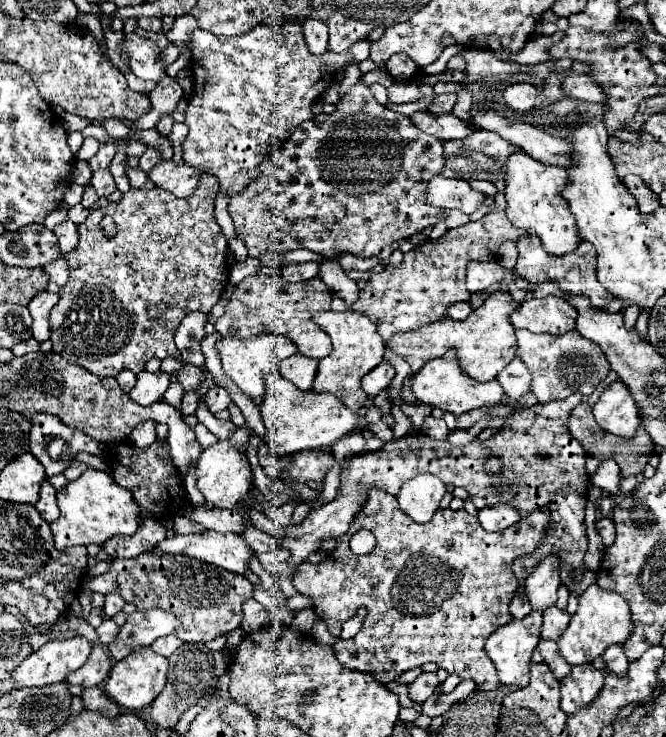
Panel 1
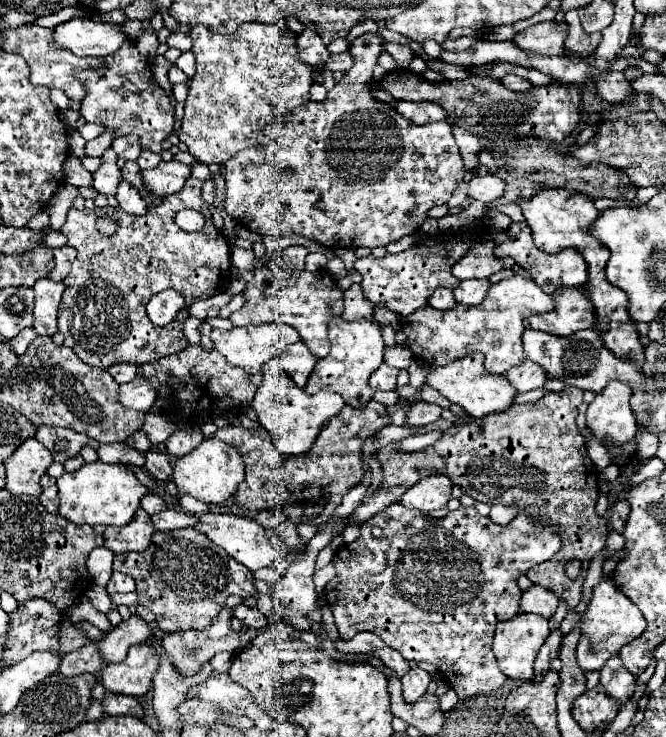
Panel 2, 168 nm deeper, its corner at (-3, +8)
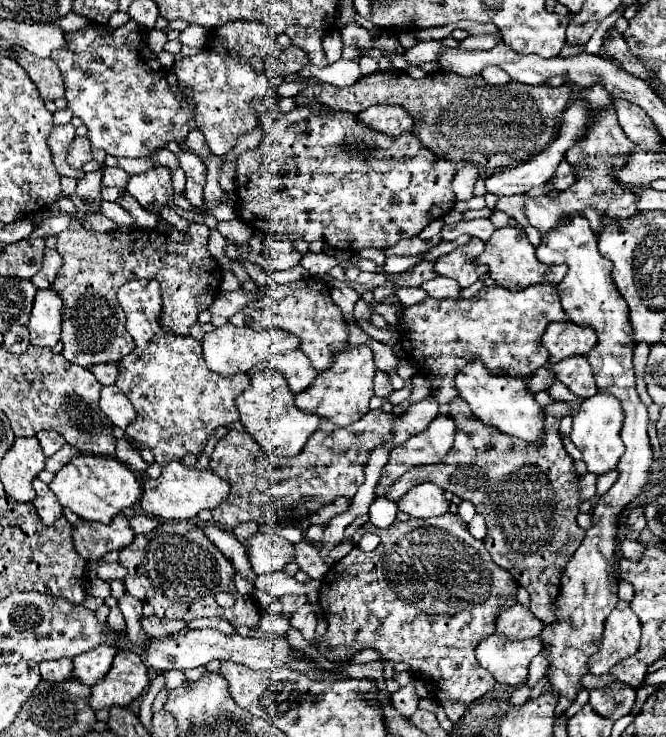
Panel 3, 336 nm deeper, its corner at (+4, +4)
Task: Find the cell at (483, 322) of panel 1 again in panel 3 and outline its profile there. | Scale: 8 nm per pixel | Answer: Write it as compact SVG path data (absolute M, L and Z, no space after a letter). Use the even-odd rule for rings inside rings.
M550 283L542 285L532 285L522 291L510 291L500 285L484 287L484 295L472 297L472 299L432 299L428 297L420 305L410 305L404 307L402 311L402 349L416 359L418 367L424 369L430 377L432 383L432 395L438 403L450 403L450 393L454 393L454 375L462 369L462 365L480 359L486 369L490 371L504 371L510 377L526 377L534 373L534 369L540 369L548 357L546 353L542 355L542 347L538 345L538 337L542 337L546 325L550 321L560 321L564 319L564 309L560 307L558 301L558 291Z

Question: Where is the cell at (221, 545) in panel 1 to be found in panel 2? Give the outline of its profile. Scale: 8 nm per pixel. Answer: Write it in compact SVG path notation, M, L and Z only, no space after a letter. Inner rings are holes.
M205 513L201 515L201 523L195 527L205 533L215 545L221 545L235 561L243 563L247 569L257 571L261 567L269 567L273 561L287 557L291 551L285 547L275 529L265 529L253 519L237 517L237 515L221 515L221 513Z

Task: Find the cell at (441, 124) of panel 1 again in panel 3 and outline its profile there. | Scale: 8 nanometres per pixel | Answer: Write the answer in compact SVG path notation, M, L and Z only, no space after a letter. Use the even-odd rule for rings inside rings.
M374 105L374 107L368 107L366 111L358 113L358 117L372 129L388 133L392 137L414 127L412 115L400 105Z

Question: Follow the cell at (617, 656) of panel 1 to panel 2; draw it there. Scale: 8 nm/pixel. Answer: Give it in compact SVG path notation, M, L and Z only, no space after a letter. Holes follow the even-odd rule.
M611 657L605 663L605 667L601 669L599 683L603 685L605 693L619 703L631 699L635 693L635 677L621 665L619 657Z

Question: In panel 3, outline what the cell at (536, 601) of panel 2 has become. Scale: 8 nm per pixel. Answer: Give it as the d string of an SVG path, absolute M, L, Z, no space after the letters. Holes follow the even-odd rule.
M516 603L510 609L504 609L496 621L496 631L506 633L506 637L514 637L514 639L536 637L542 633L544 627L546 627L544 621L534 617L530 607L524 607L522 603Z

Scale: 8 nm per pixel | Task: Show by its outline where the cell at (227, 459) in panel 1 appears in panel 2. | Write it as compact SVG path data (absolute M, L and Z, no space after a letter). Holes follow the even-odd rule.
M215 437L205 439L197 449L191 453L177 457L173 463L171 483L175 485L175 499L179 501L183 495L191 495L211 505L223 505L235 493L237 485L245 479L245 465L239 451Z

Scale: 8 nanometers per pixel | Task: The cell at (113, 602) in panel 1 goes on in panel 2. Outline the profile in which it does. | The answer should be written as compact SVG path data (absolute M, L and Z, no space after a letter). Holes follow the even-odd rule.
M113 573L111 575L111 581L109 581L109 585L107 585L107 591L111 593L111 595L115 595L115 593L131 593L131 591L135 591L135 581L133 581L133 577L129 577L127 573Z

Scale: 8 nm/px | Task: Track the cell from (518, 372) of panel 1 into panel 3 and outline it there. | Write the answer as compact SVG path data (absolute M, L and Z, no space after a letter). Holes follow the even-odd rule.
M538 369L534 375L526 377L526 383L528 383L528 391L530 393L546 391L554 383L554 375L548 369Z

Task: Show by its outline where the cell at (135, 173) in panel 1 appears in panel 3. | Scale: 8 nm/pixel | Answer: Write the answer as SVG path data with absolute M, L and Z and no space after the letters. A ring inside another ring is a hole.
M106 167L104 177L102 177L102 185L124 189L128 185L128 179L130 179L130 175L122 167Z

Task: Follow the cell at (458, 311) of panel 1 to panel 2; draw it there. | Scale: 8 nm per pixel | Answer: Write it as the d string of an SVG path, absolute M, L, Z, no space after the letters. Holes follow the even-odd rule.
M443 287L435 289L435 291L429 295L427 303L429 303L431 307L435 307L435 309L451 309L451 307L457 305L455 299L453 299L453 291L451 291L451 289L443 289Z

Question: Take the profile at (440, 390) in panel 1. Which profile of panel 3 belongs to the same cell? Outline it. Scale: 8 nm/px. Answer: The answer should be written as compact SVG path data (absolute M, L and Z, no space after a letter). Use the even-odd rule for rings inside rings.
M472 361L456 375L454 387L458 391L458 397L470 405L472 415L478 417L484 425L496 427L502 433L520 437L528 443L540 441L544 429L544 409L534 401L532 393L526 393L524 377L492 375L490 371L484 369L480 361Z

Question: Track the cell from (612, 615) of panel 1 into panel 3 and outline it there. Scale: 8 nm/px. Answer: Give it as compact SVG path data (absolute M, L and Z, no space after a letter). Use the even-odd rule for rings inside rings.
M618 601L604 623L598 651L588 659L592 675L604 675L612 665L636 653L640 641L640 621L626 601Z

